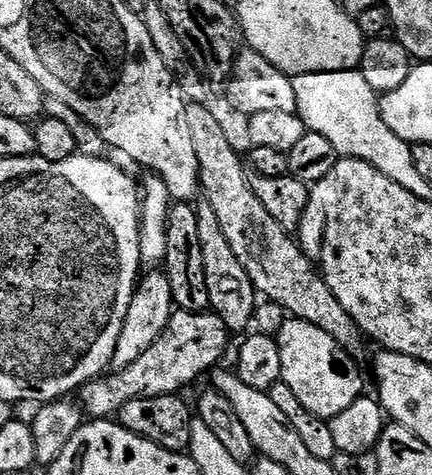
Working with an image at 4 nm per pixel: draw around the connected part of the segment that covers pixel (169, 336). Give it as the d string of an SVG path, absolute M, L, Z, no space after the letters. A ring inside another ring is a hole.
M177 309L166 328L157 336L150 348L142 352L129 367L85 383L78 390L78 406L89 419L108 420L119 415L120 410L130 400L180 394L183 386L191 384L195 378L209 373L224 354L230 333L223 320L213 312L192 313Z

